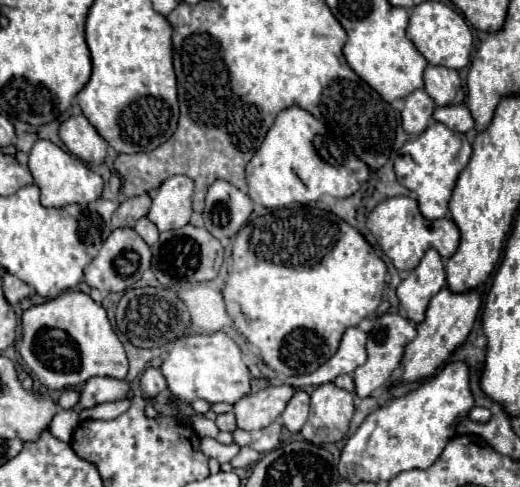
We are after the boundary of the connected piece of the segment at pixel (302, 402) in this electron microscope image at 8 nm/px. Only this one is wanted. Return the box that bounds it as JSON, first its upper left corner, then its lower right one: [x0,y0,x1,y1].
[281,389,309,433]

